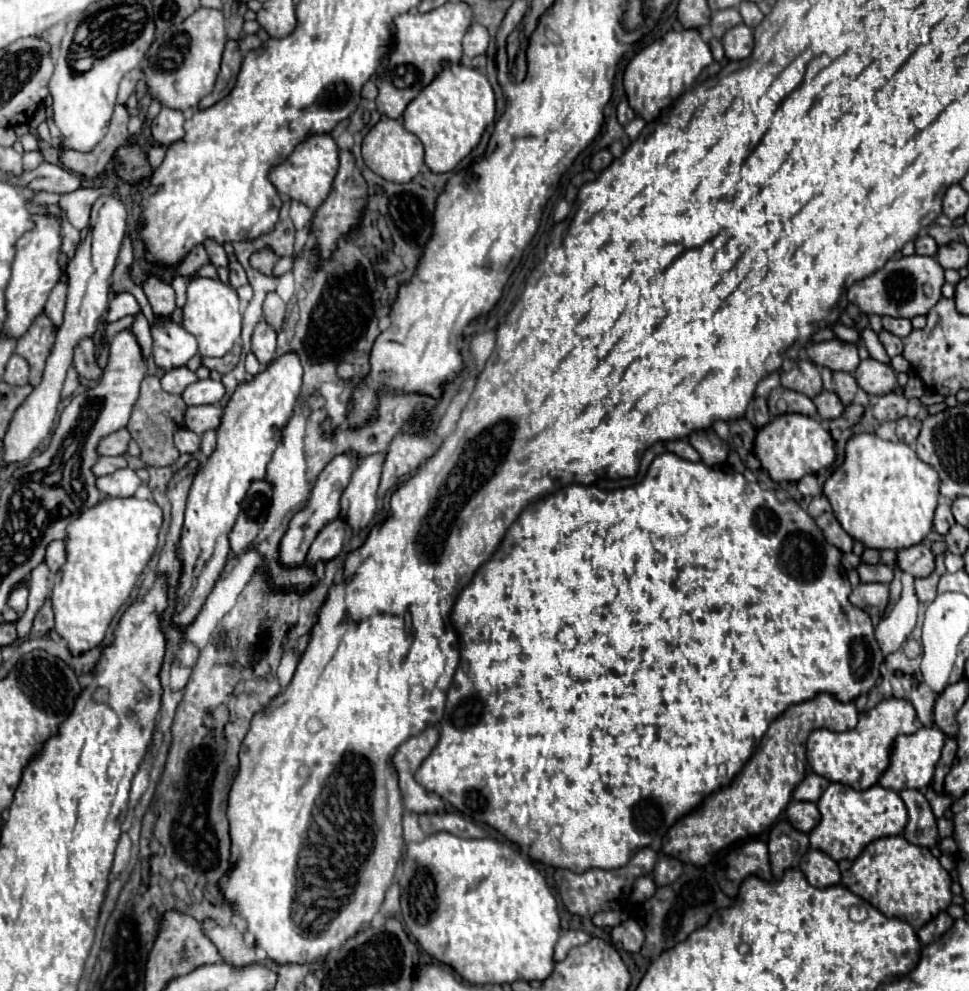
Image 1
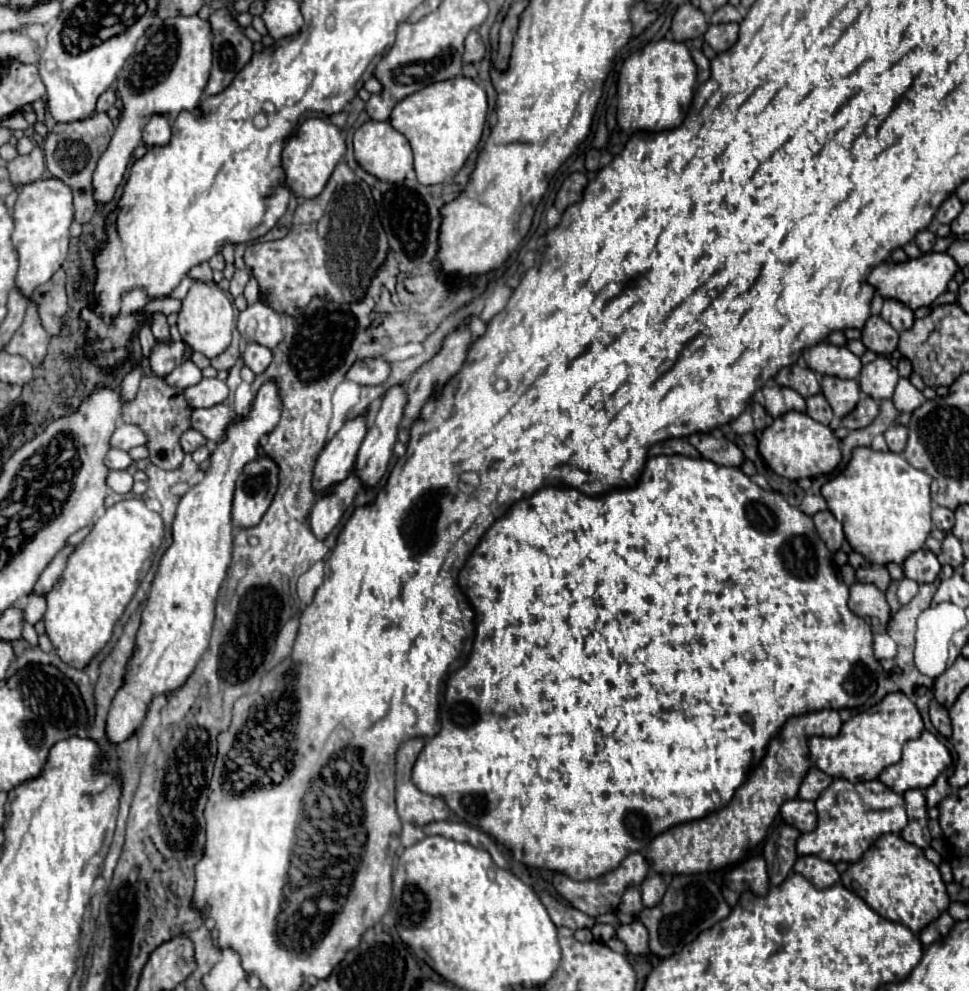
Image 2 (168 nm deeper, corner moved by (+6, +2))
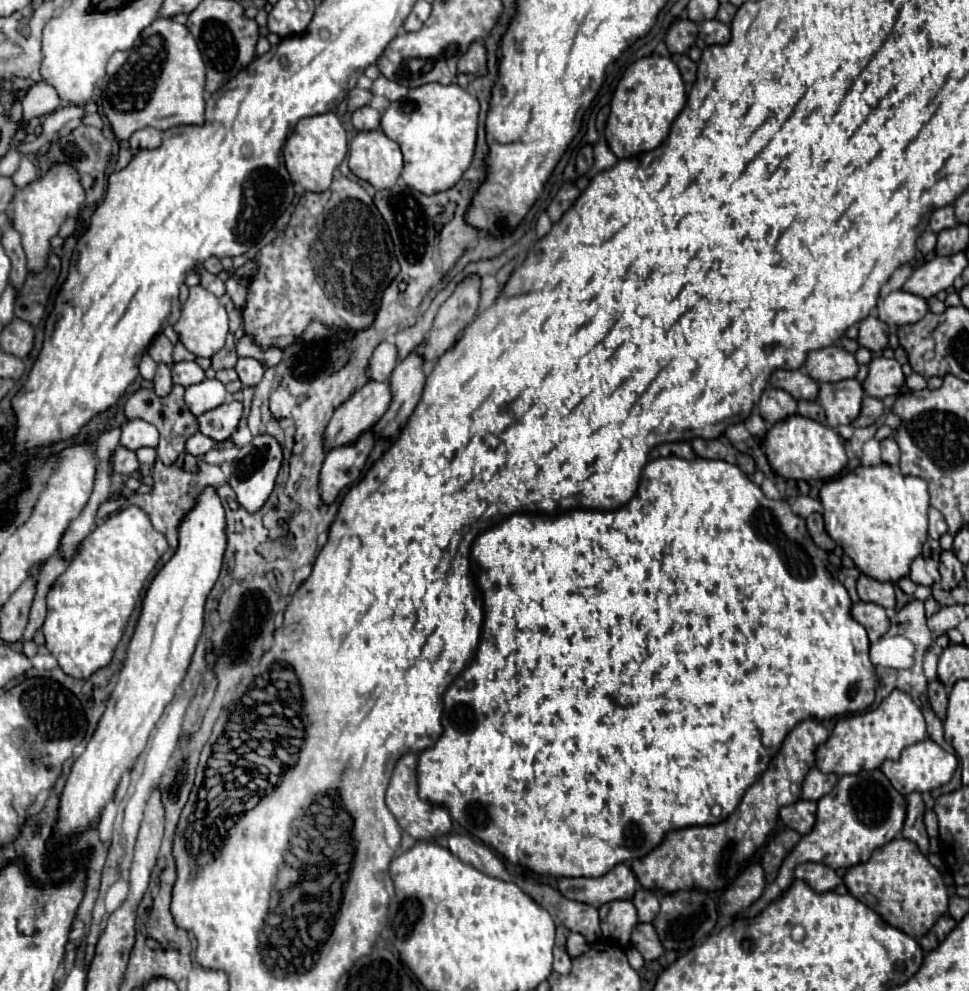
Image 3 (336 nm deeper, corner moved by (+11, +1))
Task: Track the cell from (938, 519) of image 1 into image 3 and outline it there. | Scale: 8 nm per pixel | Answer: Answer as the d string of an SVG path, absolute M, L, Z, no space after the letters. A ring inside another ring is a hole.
M929 508L929 536L939 538L945 532L947 532L947 522L945 522L943 514L935 508Z

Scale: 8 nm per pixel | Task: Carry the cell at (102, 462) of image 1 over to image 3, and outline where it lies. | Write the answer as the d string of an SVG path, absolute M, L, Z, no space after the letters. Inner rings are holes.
M119 446L119 448L111 454L109 462L111 462L111 470L113 470L115 474L123 474L123 476L129 476L129 474L133 474L133 472L139 468L139 462L137 462L135 452L125 450L123 446Z

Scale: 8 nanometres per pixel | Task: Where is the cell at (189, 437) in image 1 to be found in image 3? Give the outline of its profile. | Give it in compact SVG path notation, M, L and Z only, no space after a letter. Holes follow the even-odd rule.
M197 432L197 434L193 434L193 436L187 440L185 448L187 448L189 454L193 454L193 456L201 456L201 454L209 452L211 448L215 448L215 442L213 442L211 438L203 436L201 432Z

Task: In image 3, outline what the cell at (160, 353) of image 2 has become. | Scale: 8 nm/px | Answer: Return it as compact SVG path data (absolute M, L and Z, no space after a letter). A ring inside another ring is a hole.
M157 364L157 372L155 372L155 378L153 378L153 384L155 384L155 392L159 396L165 396L169 394L173 382L171 382L171 368L167 364Z

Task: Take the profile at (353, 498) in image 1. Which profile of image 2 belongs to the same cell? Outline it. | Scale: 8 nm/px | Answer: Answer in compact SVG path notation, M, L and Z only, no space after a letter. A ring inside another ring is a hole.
M394 385L386 391L382 403L380 403L380 409L376 413L376 419L372 423L372 427L368 429L364 441L362 441L362 447L358 451L358 457L356 457L356 469L358 469L358 477L362 479L364 485L376 485L380 481L380 477L384 475L386 467L388 467L388 461L392 457L392 449L394 449L394 443L396 443L396 435L398 435L398 427L400 427L400 421L404 417L404 407L408 403L408 395L406 395L406 389L402 385Z

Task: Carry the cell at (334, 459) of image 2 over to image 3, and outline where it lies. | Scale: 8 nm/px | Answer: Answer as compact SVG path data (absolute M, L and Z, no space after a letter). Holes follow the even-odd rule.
M367 382L335 410L331 422L325 428L325 450L351 446L357 442L357 438L373 428L381 414L385 414L389 402L391 390L387 382Z

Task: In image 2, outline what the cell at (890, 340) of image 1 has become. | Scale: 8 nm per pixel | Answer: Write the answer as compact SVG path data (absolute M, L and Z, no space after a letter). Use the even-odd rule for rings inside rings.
M872 315L862 329L862 343L878 355L890 355L898 347L898 331L890 323Z

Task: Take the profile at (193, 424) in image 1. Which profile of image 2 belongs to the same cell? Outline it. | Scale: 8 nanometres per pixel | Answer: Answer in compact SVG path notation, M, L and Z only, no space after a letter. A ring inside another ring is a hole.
M226 403L192 411L192 427L212 443L220 443L226 439L226 431L234 419L236 411Z

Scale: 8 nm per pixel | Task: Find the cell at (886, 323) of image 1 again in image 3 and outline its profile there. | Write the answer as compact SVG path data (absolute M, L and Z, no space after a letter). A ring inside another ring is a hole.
M895 290L877 304L877 318L889 326L903 326L919 322L927 310L929 306L925 298L905 290Z

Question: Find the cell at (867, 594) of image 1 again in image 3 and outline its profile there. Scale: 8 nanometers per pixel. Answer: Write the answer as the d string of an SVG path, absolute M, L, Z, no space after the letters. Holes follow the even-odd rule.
M857 602L851 608L851 616L861 626L865 626L871 642L877 642L889 630L887 612L879 604L873 604L873 602Z

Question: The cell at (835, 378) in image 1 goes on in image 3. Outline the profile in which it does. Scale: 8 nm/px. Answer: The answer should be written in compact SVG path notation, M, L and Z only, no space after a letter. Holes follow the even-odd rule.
M857 380L819 384L817 402L825 410L827 424L831 428L835 428L839 424L851 424L859 416L863 394L865 392Z

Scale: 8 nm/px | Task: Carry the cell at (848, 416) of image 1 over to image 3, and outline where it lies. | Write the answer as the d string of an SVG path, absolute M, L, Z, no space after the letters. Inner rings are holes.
M863 398L863 406L861 406L861 414L851 422L853 428L861 428L861 426L871 426L879 416L883 414L883 402L879 398Z

